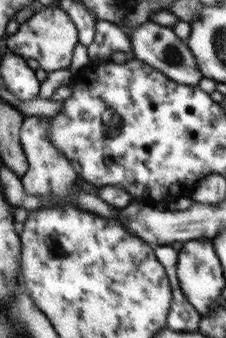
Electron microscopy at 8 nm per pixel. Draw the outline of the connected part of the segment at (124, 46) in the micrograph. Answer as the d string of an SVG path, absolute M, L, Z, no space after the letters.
M97 20L93 41L87 46L91 60L110 58L116 51L122 51L133 58L131 40L124 35L121 27L108 20Z

